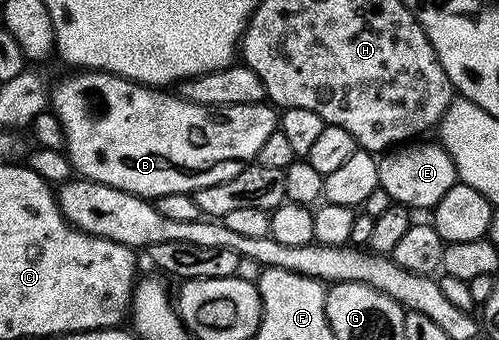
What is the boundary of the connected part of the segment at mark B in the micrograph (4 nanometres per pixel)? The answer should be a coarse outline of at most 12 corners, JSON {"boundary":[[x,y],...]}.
{"boundary":[[99,78],[61,132],[74,173],[148,200],[222,184],[274,105]]}

